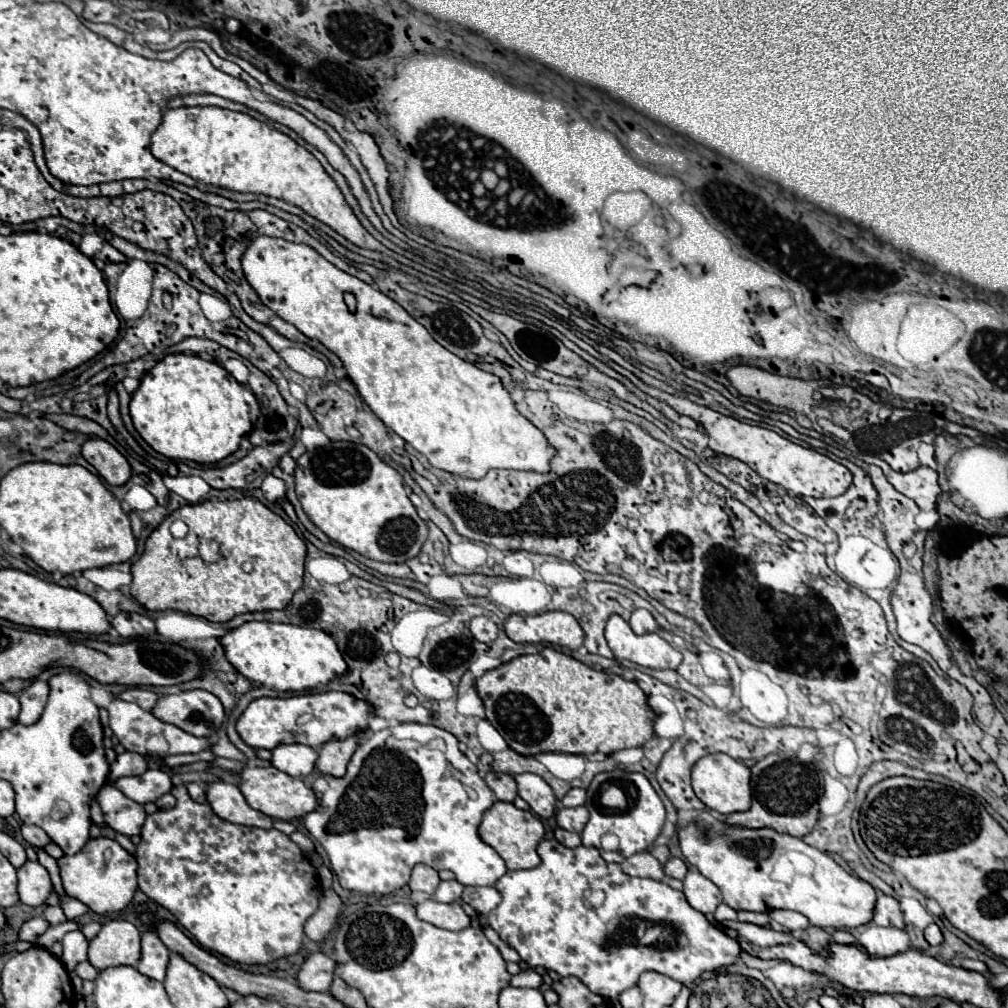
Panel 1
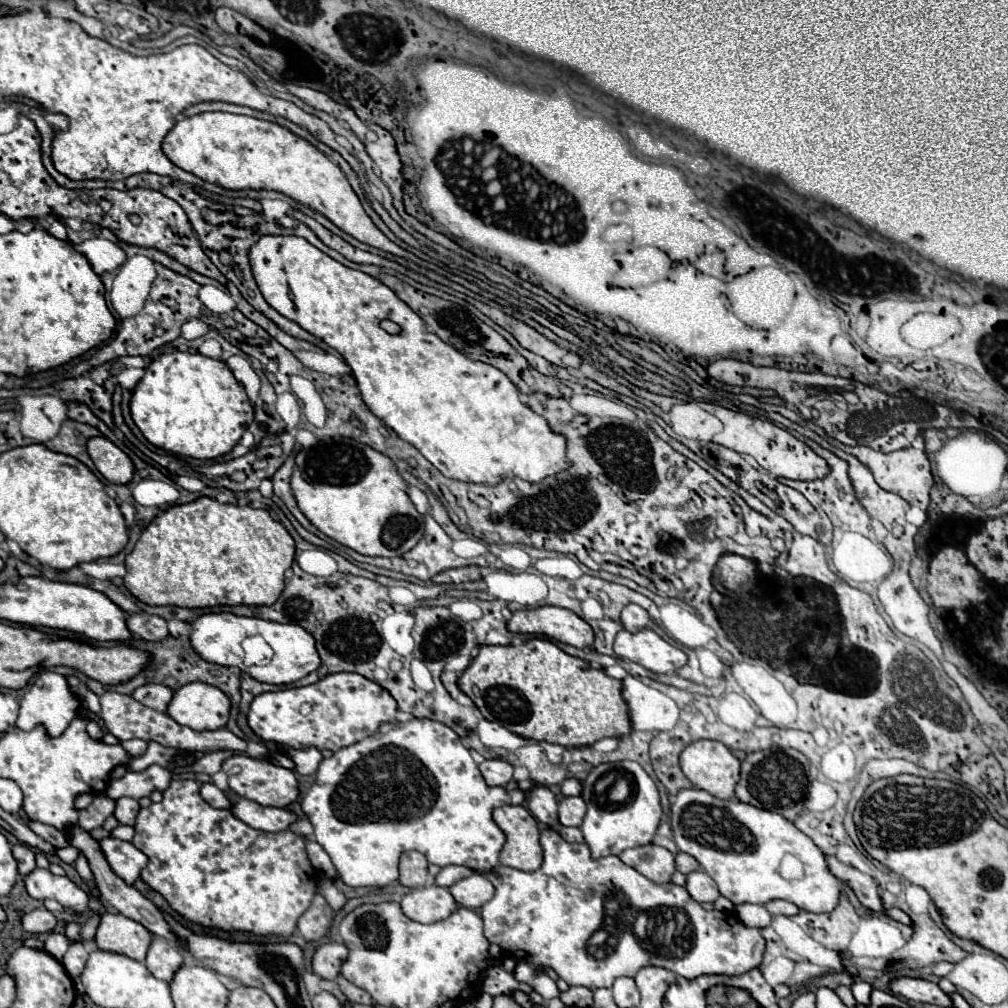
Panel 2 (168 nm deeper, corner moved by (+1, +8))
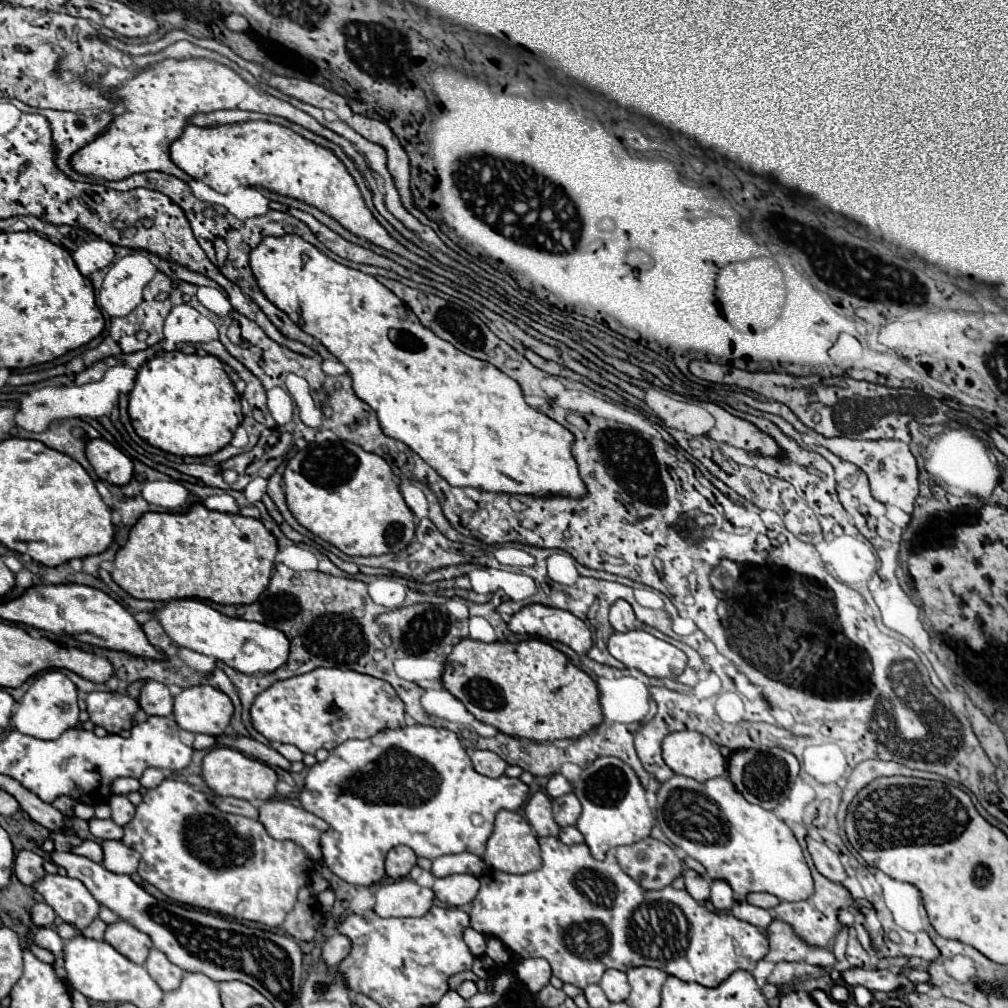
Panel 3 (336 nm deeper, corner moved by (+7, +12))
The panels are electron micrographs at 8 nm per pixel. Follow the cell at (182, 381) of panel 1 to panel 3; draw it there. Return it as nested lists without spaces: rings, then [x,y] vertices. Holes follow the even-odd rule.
[[[182,351],[162,353],[154,359],[146,361],[136,377],[134,389],[130,391],[128,413],[132,419],[134,431],[146,439],[150,445],[172,453],[172,455],[190,455],[190,457],[206,457],[222,447],[226,447],[234,435],[234,429],[242,423],[242,405],[240,395],[234,389],[228,373],[224,371],[224,363],[214,355],[186,355]]]

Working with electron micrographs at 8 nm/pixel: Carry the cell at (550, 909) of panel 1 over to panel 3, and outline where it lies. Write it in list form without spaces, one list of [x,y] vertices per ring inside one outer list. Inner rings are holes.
[[[538,837],[542,851],[542,867],[530,873],[514,875],[488,869],[480,877],[480,891],[472,901],[470,927],[482,935],[496,937],[516,957],[542,957],[550,963],[552,973],[578,989],[598,983],[606,969],[628,971],[630,967],[658,967],[682,981],[694,981],[704,987],[718,987],[734,971],[752,971],[754,965],[768,953],[768,939],[762,929],[736,919],[730,911],[712,913],[696,903],[686,889],[664,887],[660,891],[644,891],[618,865],[612,851],[604,861],[596,861],[590,849],[580,845],[564,845],[558,837]],[[590,925],[590,939],[576,939],[580,929]]]

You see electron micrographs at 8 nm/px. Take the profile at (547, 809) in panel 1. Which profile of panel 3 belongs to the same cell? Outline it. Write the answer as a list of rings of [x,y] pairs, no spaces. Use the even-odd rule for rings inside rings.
[[[542,791],[534,793],[524,805],[524,813],[540,837],[544,837],[544,835],[556,837],[558,835],[560,827],[552,817],[552,803],[546,793],[542,793]]]

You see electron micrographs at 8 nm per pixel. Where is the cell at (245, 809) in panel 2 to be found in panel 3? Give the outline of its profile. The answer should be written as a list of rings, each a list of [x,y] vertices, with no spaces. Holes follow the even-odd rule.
[[[264,801],[258,807],[258,821],[274,839],[290,839],[308,851],[312,859],[322,859],[318,837],[328,825],[316,815],[294,807],[288,801]]]

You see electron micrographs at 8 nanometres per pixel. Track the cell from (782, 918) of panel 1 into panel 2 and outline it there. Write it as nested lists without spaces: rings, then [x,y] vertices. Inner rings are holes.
[[[780,899],[768,901],[764,907],[768,909],[768,913],[770,913],[772,917],[776,917],[776,915],[796,915],[796,911],[800,911],[794,903],[790,903],[790,901],[780,901]]]

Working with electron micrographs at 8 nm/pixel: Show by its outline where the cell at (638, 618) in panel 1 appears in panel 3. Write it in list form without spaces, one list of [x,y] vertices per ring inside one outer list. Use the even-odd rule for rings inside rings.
[[[618,599],[612,609],[610,609],[610,623],[614,627],[614,631],[630,631],[636,627],[636,615],[634,609],[630,607],[630,603],[626,603],[624,599]]]

